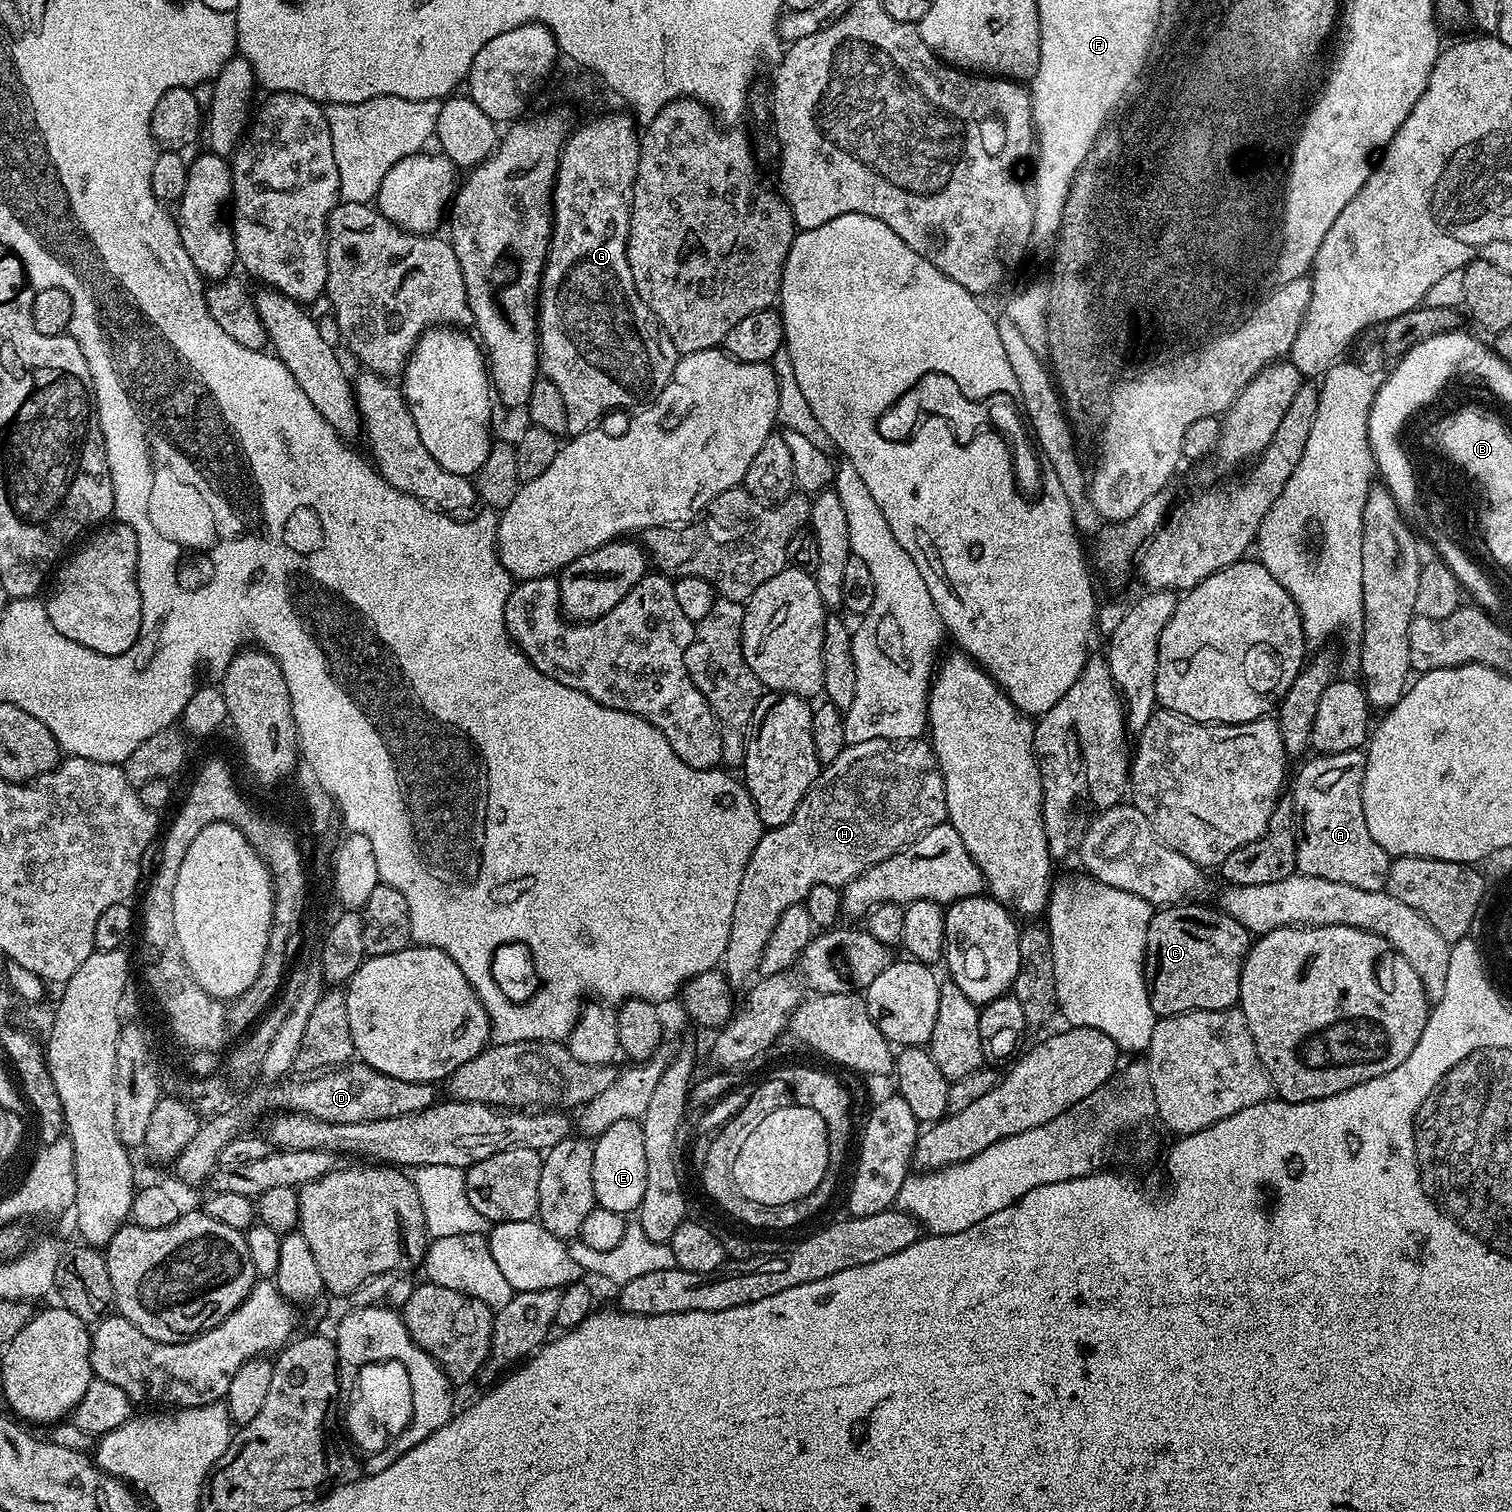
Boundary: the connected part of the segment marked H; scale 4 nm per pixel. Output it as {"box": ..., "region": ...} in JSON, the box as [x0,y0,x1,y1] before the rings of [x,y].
{"box":[722,738,947,986],"region":[[[870,738],[866,742],[845,746],[842,754],[838,754],[838,758],[834,758],[834,762],[821,767],[820,775],[816,777],[815,782],[810,786],[810,790],[802,798],[802,802],[798,806],[796,813],[790,818],[790,822],[786,822],[777,828],[769,828],[760,837],[758,846],[754,846],[754,854],[750,854],[750,862],[746,862],[746,870],[742,870],[742,886],[738,886],[738,902],[734,902],[734,918],[730,922],[730,942],[726,942],[726,950],[722,961],[722,971],[727,976],[729,984],[739,986],[751,972],[755,973],[759,969],[762,950],[770,938],[770,930],[774,930],[774,926],[778,926],[778,918],[782,918],[782,914],[786,910],[790,910],[790,906],[803,904],[806,894],[810,894],[810,890],[814,886],[825,884],[826,886],[840,888],[848,884],[858,874],[862,874],[869,868],[870,865],[882,862],[886,858],[893,856],[894,853],[900,852],[908,844],[913,844],[922,834],[930,831],[935,824],[945,823],[947,818],[944,779],[940,773],[936,755],[932,752],[932,745],[927,739],[886,740],[884,738]]]}

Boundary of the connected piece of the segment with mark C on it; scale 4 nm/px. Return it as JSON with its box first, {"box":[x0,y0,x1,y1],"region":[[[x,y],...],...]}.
{"box":[1144,902,1253,1017],"region":[[[1181,902],[1153,911],[1150,926],[1146,930],[1144,951],[1144,981],[1148,1001],[1157,1017],[1173,1016],[1196,1010],[1222,1010],[1237,1007],[1242,982],[1242,966],[1246,954],[1252,948],[1253,933],[1233,916],[1215,907],[1203,908],[1200,902]]]}

